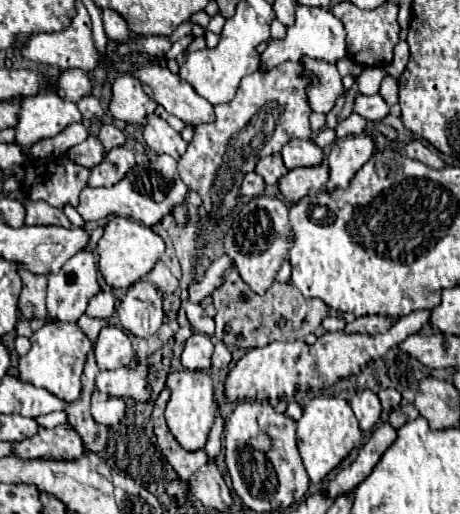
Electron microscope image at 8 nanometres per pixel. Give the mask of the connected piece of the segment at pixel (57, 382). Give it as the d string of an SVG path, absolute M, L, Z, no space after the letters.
M47 320L45 326L31 336L31 350L25 356L19 356L17 360L19 378L37 388L49 390L51 394L67 402L73 402L81 394L81 372L85 356L91 348L93 342L77 328L77 324Z

